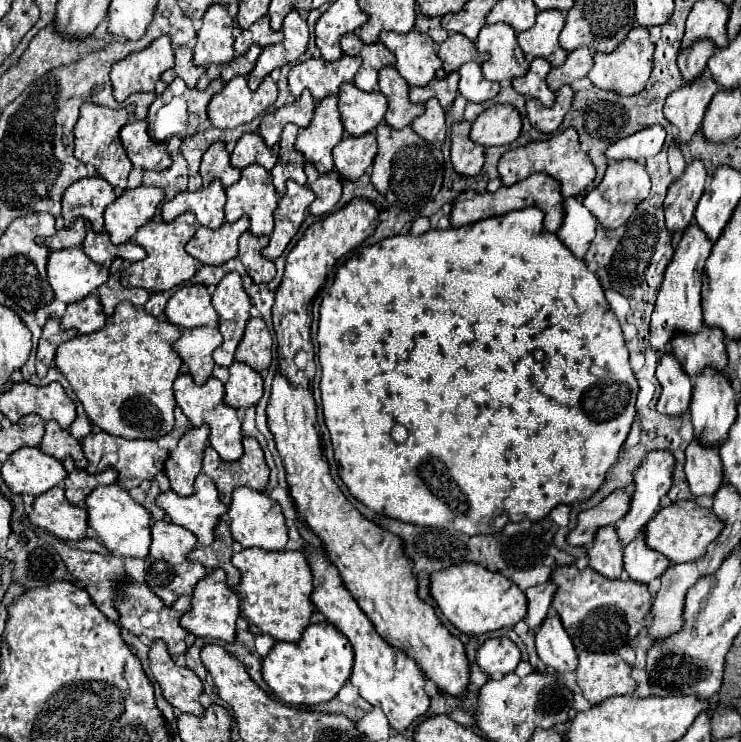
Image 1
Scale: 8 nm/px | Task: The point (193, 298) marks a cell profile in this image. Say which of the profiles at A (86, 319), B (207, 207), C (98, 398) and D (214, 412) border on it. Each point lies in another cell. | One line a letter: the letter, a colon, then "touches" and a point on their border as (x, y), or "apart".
A: apart
B: apart
C: touches (174, 324)
D: apart

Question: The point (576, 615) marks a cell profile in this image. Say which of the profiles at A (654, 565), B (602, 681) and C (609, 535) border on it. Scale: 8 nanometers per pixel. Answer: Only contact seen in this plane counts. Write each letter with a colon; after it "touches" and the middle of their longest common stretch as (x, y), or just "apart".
A: touches (636, 582)
B: touches (597, 651)
C: touches (603, 574)

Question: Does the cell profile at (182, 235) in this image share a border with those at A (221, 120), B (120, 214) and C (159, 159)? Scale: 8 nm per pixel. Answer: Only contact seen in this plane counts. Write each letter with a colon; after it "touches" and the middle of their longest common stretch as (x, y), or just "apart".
A: apart
B: touches (140, 227)
C: apart

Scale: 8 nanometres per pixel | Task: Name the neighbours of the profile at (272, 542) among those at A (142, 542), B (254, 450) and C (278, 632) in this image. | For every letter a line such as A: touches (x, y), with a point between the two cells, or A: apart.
A: apart
B: touches (245, 487)
C: touches (264, 549)

